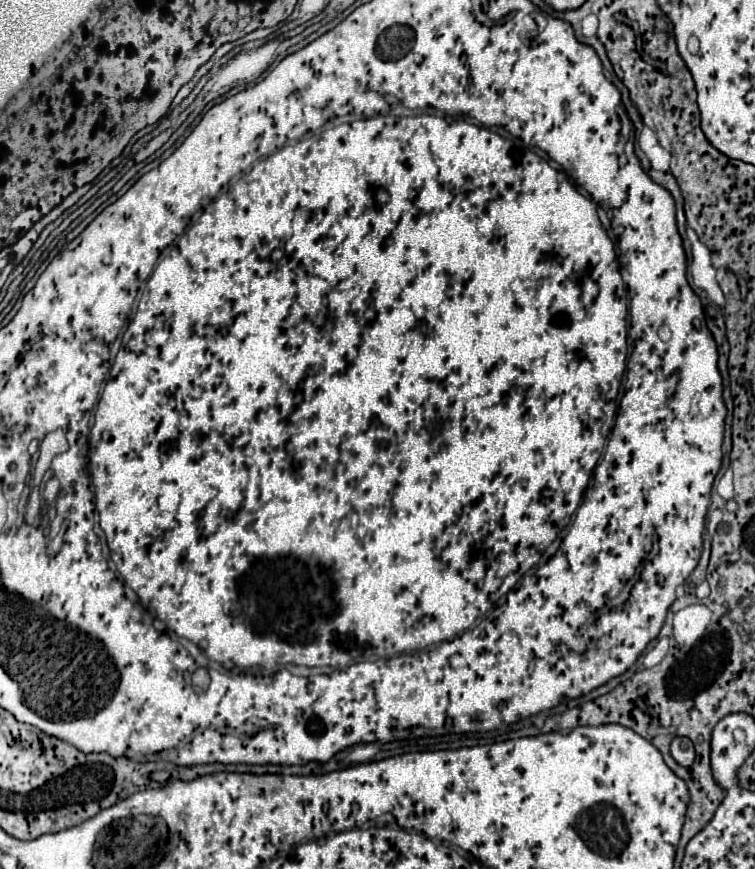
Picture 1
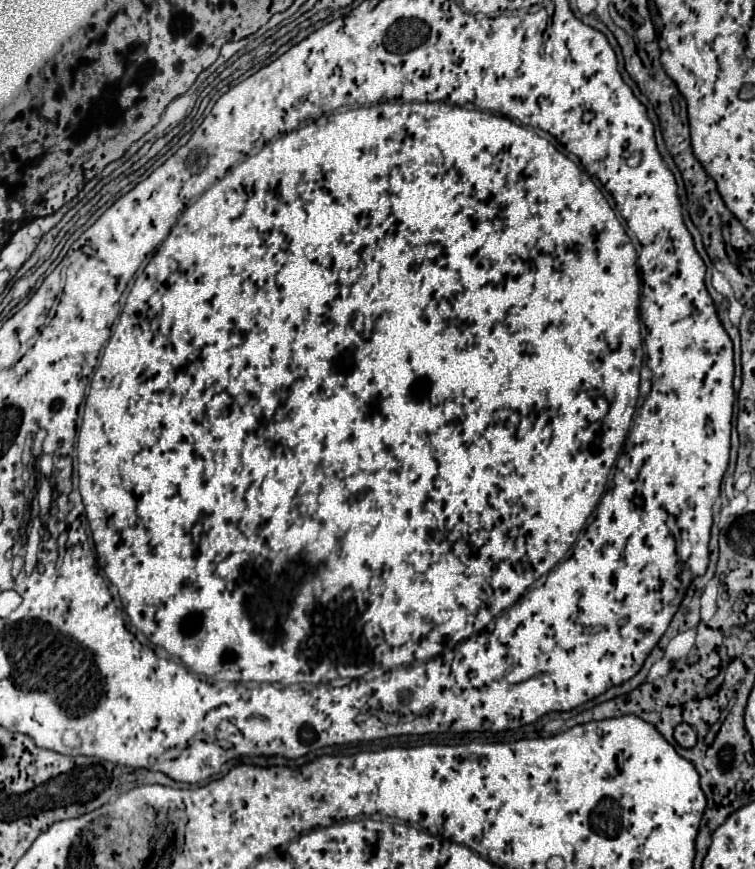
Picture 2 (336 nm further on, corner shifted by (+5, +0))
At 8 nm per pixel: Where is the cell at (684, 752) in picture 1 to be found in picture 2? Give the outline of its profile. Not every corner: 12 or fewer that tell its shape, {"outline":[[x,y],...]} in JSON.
{"outline":[[680,723],[674,737],[682,747],[696,745],[696,731]]}

